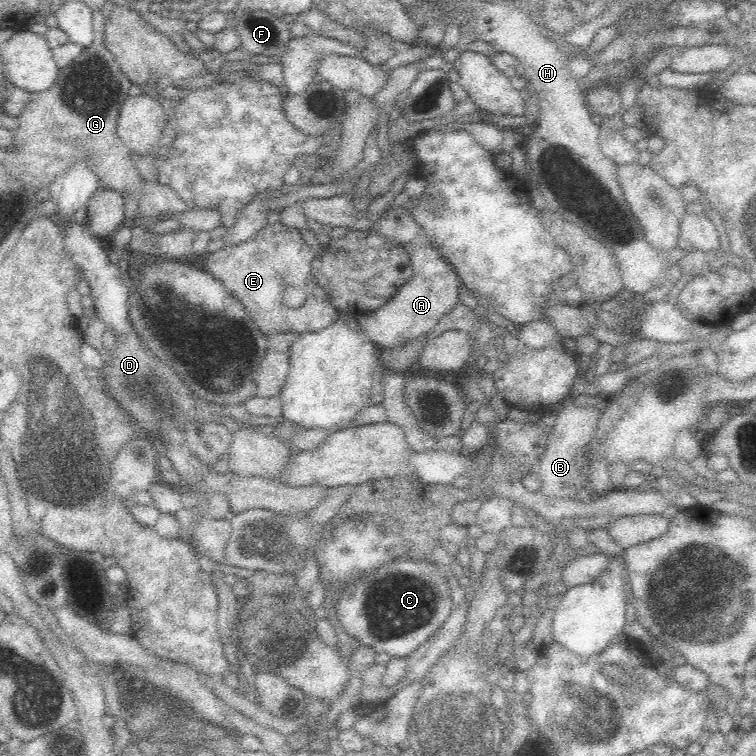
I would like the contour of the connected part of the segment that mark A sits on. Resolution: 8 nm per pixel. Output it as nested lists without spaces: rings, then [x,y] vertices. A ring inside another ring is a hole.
[[[410,204],[385,210],[377,216],[372,226],[367,227],[367,230],[401,244],[406,249],[413,266],[412,278],[401,285],[388,302],[372,312],[355,316],[354,323],[363,331],[367,339],[370,339],[379,349],[392,350],[398,345],[427,335],[438,321],[454,308],[454,304],[461,298],[464,290],[454,267],[440,256],[420,225],[412,218]]]

